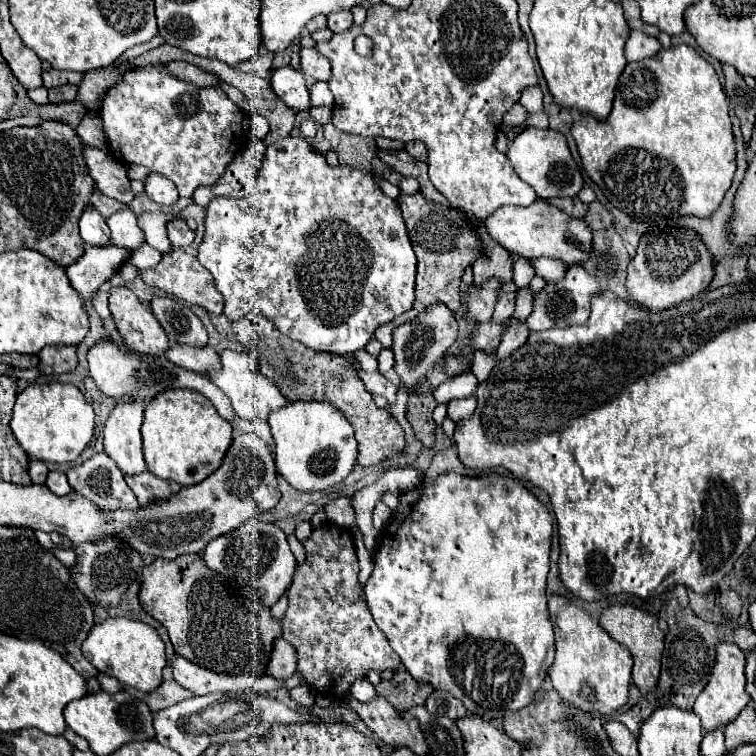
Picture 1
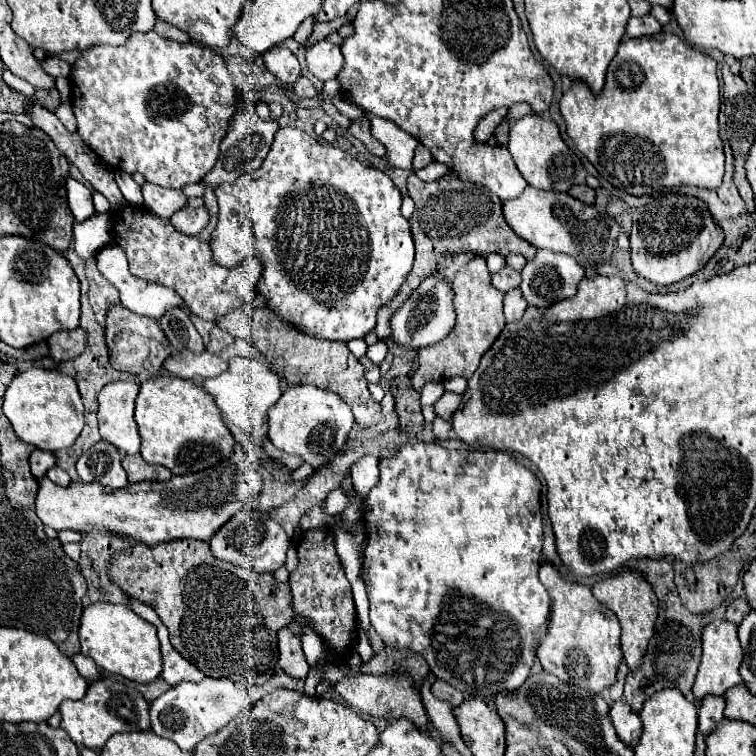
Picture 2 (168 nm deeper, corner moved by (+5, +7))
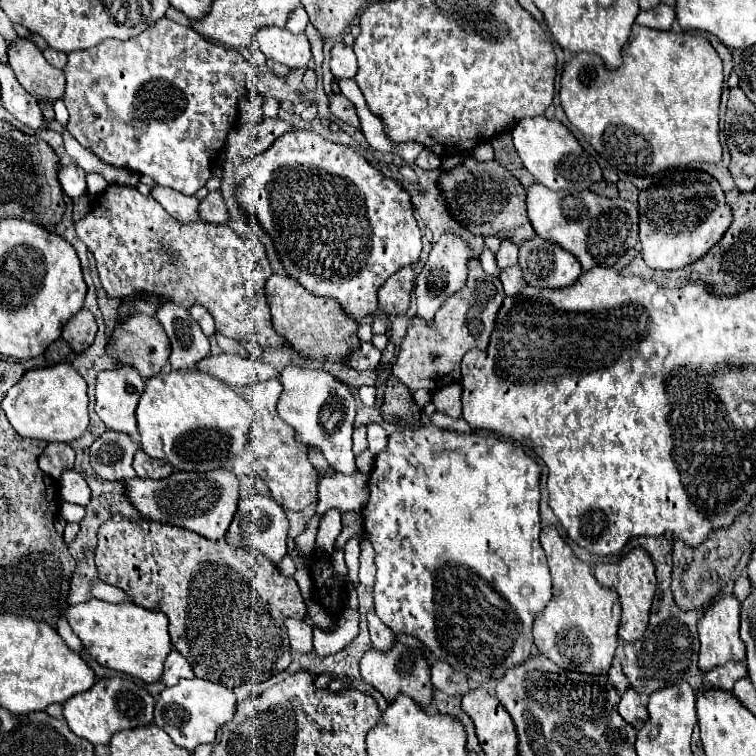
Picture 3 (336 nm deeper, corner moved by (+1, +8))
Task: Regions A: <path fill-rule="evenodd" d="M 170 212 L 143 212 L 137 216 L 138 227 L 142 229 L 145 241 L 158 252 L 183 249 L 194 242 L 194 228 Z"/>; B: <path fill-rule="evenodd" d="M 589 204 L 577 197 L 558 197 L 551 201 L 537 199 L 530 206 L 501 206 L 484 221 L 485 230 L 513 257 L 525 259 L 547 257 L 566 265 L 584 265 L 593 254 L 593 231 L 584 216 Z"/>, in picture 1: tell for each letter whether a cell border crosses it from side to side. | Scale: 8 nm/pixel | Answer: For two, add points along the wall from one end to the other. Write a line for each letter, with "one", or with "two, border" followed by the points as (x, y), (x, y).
A: two, border (178, 216), (166, 226), (166, 235), (173, 248)
B: two, border (550, 202), (569, 215), (583, 219)

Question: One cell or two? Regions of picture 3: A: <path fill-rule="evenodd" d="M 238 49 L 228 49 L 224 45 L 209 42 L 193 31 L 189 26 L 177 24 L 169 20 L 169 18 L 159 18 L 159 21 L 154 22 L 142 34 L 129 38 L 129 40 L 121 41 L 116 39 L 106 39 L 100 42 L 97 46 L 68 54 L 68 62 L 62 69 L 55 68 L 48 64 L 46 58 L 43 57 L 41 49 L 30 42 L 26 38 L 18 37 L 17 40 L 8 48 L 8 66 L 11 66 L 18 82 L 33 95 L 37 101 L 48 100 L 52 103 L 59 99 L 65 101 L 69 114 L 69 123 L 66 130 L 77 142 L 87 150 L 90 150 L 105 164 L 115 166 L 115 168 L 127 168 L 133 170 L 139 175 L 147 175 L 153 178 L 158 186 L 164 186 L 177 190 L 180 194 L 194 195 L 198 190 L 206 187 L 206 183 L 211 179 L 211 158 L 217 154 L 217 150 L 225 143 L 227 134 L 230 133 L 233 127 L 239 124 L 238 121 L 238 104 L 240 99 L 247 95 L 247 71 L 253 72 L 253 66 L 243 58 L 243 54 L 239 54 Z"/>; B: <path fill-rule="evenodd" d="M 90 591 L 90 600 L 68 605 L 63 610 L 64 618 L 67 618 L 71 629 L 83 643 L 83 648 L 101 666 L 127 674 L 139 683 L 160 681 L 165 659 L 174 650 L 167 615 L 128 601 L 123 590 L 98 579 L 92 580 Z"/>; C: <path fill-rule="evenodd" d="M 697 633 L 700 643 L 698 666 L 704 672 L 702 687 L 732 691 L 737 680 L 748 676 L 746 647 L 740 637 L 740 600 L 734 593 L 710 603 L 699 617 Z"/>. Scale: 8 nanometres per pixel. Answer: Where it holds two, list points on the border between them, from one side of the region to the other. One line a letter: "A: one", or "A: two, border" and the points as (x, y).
A: two, border (62, 69), (65, 76), (63, 98)
B: two, border (92, 597), (109, 602), (128, 601)
C: two, border (745, 661), (726, 661), (704, 673)

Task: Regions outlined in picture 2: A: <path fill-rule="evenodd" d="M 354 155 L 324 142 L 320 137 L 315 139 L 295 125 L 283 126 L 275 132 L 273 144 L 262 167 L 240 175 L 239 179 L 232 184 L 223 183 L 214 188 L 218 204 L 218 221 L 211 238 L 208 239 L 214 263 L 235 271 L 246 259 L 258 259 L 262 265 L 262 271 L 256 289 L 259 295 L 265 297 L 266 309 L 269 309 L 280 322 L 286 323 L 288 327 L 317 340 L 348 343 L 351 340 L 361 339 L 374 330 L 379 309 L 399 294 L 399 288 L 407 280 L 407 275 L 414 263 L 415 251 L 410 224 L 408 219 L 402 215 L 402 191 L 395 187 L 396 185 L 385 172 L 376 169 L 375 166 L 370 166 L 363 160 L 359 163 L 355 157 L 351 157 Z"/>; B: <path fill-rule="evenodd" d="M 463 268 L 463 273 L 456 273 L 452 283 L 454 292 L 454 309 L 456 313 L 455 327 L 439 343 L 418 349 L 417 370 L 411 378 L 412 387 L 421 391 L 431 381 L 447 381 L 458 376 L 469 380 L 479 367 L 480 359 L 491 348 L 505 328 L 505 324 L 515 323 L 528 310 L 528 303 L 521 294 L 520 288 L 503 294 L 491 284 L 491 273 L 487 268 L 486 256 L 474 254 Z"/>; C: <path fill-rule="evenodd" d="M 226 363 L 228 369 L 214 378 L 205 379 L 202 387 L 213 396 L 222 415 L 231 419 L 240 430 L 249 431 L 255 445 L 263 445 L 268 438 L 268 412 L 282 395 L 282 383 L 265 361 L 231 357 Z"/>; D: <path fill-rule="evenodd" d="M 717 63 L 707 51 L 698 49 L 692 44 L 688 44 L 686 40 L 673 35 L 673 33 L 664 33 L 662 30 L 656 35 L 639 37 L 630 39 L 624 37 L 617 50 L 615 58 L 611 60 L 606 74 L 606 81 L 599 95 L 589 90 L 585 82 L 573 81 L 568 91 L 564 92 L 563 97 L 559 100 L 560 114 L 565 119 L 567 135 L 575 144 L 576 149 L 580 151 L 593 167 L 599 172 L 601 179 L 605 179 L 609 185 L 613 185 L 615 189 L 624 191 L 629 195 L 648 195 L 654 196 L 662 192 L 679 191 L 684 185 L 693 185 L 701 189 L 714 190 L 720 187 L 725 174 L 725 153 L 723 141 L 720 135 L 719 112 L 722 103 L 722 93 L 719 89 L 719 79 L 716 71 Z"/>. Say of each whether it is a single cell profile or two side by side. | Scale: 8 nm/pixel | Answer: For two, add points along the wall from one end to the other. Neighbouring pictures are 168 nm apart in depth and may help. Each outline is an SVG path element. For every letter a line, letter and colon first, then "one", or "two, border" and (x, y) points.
A: one
B: two, border (504, 294), (503, 315), (506, 323)
C: one
D: one

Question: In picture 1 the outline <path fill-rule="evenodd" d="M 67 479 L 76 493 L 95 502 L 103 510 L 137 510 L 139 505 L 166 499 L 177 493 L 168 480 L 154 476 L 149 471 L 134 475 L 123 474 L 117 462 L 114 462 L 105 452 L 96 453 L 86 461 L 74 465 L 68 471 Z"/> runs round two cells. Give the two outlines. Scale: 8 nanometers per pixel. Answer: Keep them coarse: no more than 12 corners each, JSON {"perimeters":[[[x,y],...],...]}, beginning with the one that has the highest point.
{"perimeters":[[[105,452],[67,473],[103,510],[137,510],[125,474]],[[149,471],[125,475],[138,505],[177,493],[168,480]]]}

